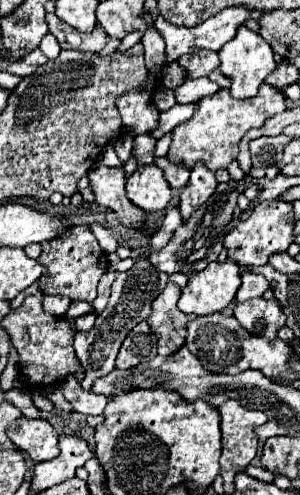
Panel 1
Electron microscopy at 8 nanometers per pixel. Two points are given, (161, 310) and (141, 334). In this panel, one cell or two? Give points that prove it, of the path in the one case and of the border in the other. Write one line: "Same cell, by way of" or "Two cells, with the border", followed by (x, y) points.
Two cells, with the border (147, 321), (147, 323), (150, 325), (150, 328), (158, 335), (157, 355)

